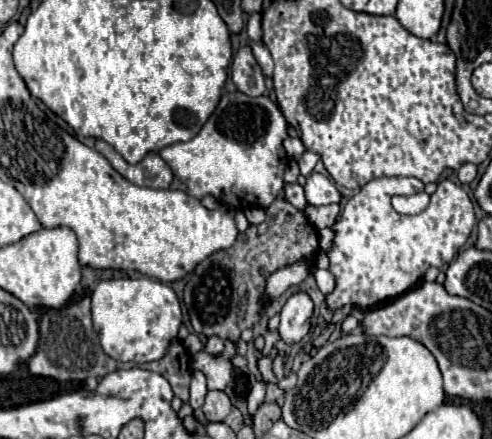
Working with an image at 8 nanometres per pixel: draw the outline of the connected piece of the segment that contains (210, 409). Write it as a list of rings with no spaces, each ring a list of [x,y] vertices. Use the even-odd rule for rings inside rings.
[[[208,391],[202,411],[210,421],[222,421],[232,409],[232,403],[224,391]]]

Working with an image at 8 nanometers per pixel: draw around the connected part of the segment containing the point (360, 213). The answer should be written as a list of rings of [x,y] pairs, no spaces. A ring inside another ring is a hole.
[[[392,177],[392,179],[374,179],[366,183],[352,199],[348,199],[346,207],[338,215],[336,223],[330,227],[334,231],[332,247],[328,249],[330,267],[328,271],[336,279],[336,287],[326,295],[326,305],[330,311],[336,311],[344,305],[358,307],[374,307],[384,299],[394,299],[406,291],[410,291],[426,273],[428,267],[446,267],[460,247],[468,241],[468,235],[476,223],[474,207],[470,197],[462,187],[444,179],[438,183],[436,193],[430,197],[430,205],[420,215],[400,215],[394,211],[390,199],[392,195],[409,196],[424,191],[425,185],[414,177]]]

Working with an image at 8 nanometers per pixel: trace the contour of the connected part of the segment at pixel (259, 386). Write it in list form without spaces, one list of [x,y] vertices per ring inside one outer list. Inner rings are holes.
[[[254,383],[248,389],[248,411],[254,415],[254,411],[258,409],[258,405],[264,401],[264,383]]]

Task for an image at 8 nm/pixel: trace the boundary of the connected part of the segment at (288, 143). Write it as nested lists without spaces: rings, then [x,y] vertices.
[[[288,137],[288,139],[284,139],[284,149],[286,149],[286,153],[290,155],[290,157],[294,157],[294,159],[300,159],[302,157],[302,153],[304,153],[304,145],[302,145],[302,141],[298,139],[298,137]]]

